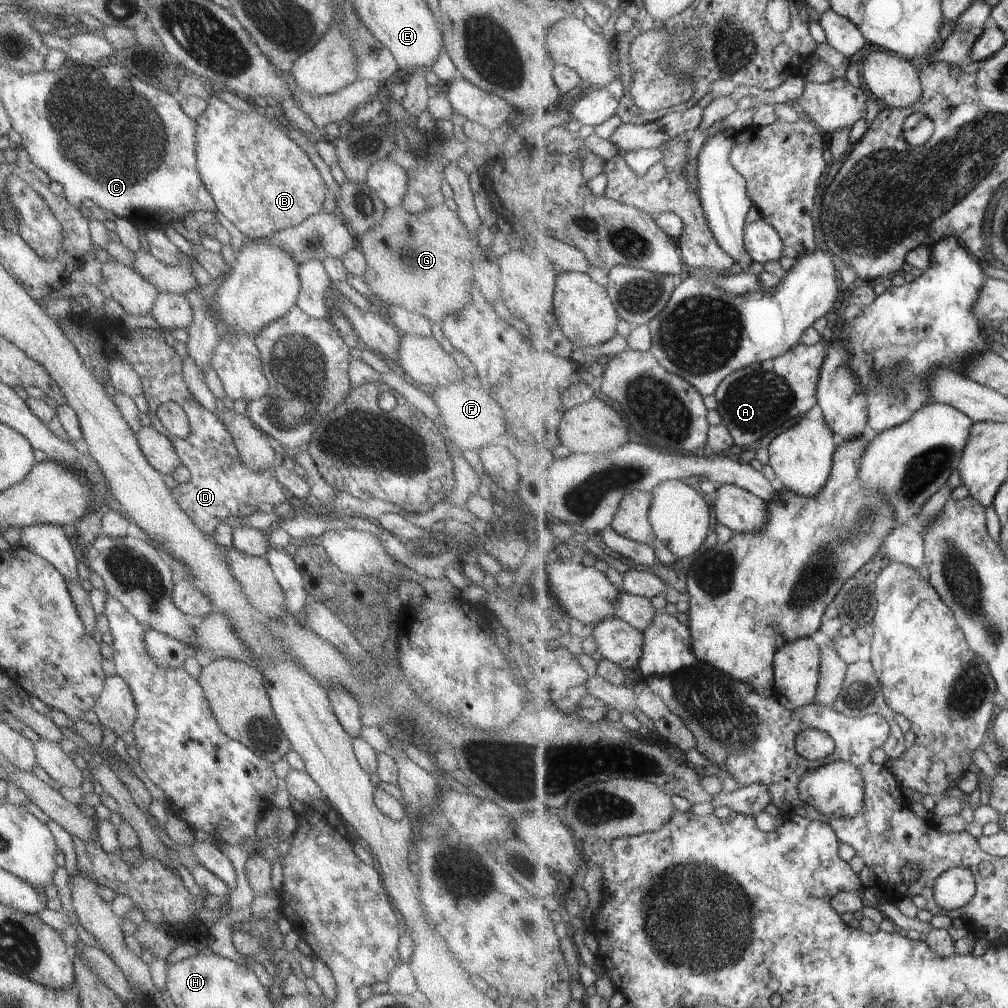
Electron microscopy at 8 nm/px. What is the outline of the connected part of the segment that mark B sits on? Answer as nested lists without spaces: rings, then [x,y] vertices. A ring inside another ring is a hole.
[[[210,96],[206,101],[207,104],[203,109],[203,112],[194,120],[195,164],[196,170],[200,176],[201,184],[213,199],[217,212],[219,212],[223,218],[227,218],[227,220],[229,220],[229,222],[231,222],[231,224],[233,224],[233,226],[235,226],[245,238],[261,239],[267,235],[273,234],[275,231],[295,226],[297,223],[305,220],[308,216],[318,213],[321,210],[321,204],[324,202],[325,196],[329,195],[329,190],[305,152],[297,146],[293,140],[287,137],[285,130],[283,131],[279,126],[277,127],[277,119],[271,120],[267,116],[262,116],[261,110],[256,108],[254,109],[254,112],[249,113],[237,111],[236,109],[229,107],[226,102],[214,96]]]

